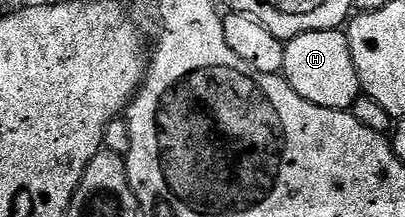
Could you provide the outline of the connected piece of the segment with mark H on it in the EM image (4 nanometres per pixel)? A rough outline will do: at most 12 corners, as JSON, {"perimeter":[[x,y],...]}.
{"perimeter":[[339,29],[286,40],[282,74],[305,101],[346,111],[361,94]]}

